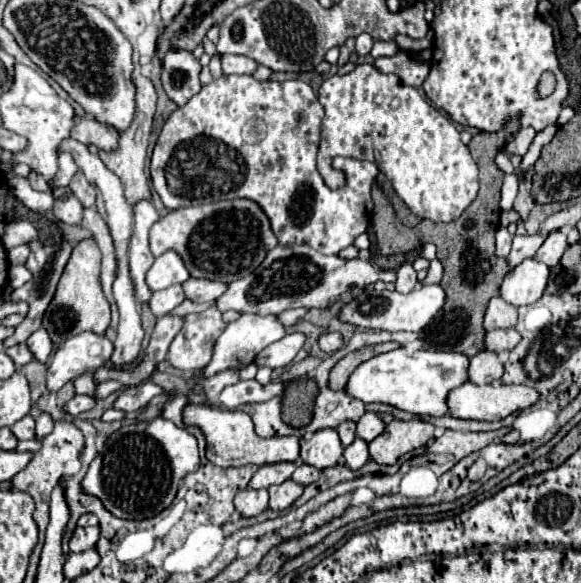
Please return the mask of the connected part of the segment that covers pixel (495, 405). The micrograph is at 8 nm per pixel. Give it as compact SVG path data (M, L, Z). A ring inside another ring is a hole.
M465 382L459 388L449 392L449 414L455 418L467 418L467 420L485 420L485 422L499 422L501 418L529 408L533 404L539 402L539 392L529 388L529 386L515 386L515 384L473 384L473 382Z

